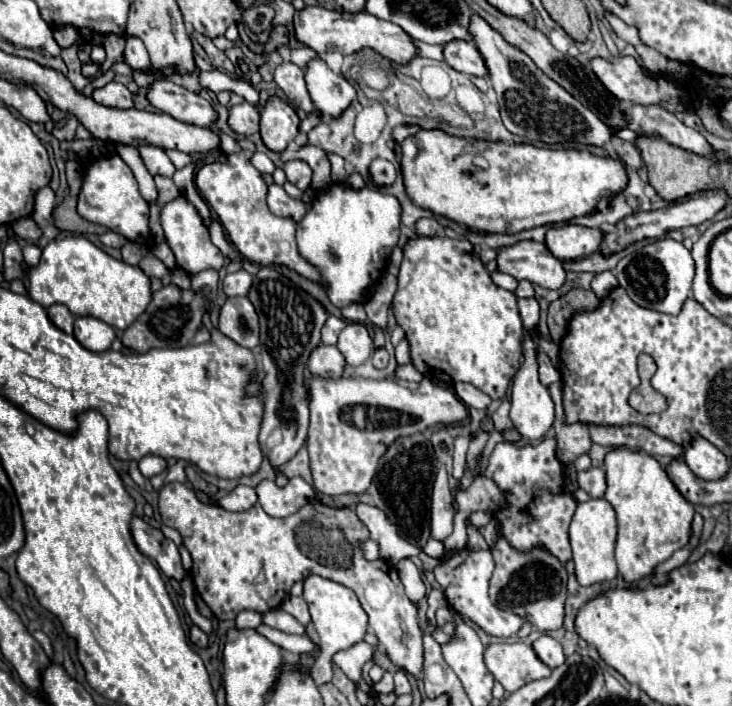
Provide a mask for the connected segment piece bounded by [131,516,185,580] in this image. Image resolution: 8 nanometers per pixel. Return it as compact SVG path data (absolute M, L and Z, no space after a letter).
M137 516L131 522L131 532L137 548L145 556L155 560L167 578L177 578L177 580L183 578L185 572L181 566L181 554L173 540L165 538L159 528L153 528L143 518L137 518Z

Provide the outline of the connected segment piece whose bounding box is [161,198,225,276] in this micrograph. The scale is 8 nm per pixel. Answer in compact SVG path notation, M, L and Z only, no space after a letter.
M175 198L161 208L161 226L163 226L163 232L165 232L165 240L167 240L169 248L173 250L173 254L177 258L177 266L181 270L185 270L189 276L193 276L201 270L207 270L207 268L219 270L225 264L225 258L219 252L219 248L215 248L211 244L209 230L203 226L201 216L191 206L191 202L187 202L185 198Z

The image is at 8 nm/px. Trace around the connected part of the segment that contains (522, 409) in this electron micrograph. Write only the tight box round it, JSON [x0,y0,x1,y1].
[511,334,553,442]

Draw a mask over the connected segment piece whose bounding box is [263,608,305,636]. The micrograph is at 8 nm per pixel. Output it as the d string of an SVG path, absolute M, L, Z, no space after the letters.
M273 608L271 612L265 612L263 624L277 628L277 630L283 630L283 632L289 632L289 634L299 634L299 636L305 634L305 626L301 626L291 614L287 614L281 608Z

